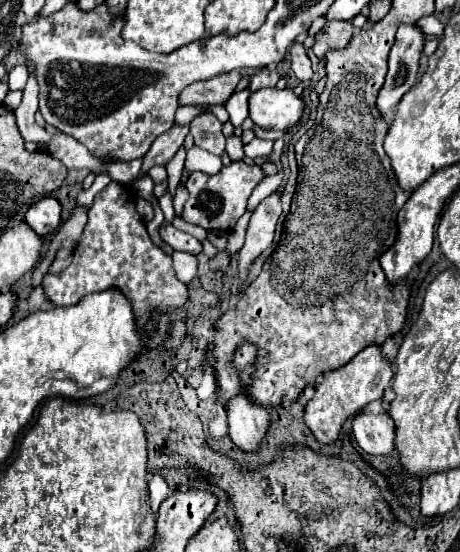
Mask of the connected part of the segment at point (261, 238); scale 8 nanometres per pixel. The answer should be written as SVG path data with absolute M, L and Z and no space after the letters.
M280 192L270 194L260 202L260 206L254 210L248 232L246 232L246 242L242 250L238 252L240 256L240 280L244 282L248 276L250 266L254 260L272 244L274 240L274 230L278 216L282 214L282 202L280 202Z

